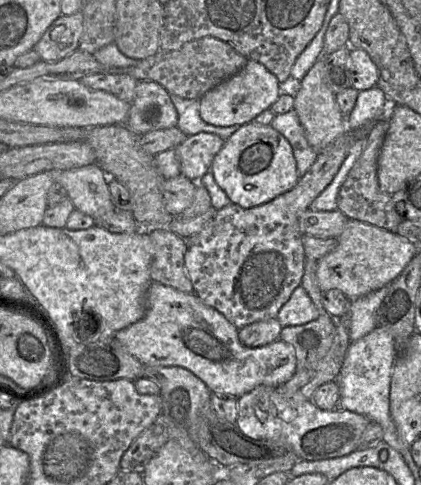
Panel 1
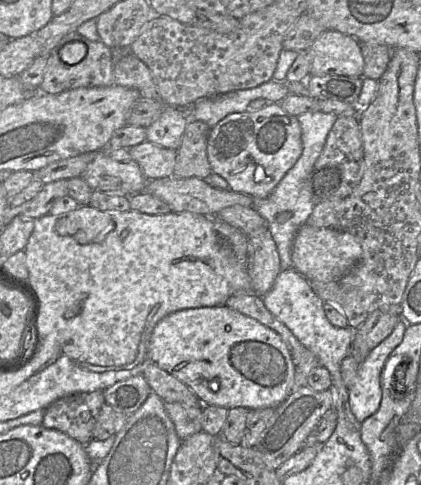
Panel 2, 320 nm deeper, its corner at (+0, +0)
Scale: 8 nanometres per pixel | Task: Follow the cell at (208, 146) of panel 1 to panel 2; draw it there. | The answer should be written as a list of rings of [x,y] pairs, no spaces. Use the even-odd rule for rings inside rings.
[[[149,141],[125,149],[140,166],[147,180],[173,175],[177,150],[163,148]]]

